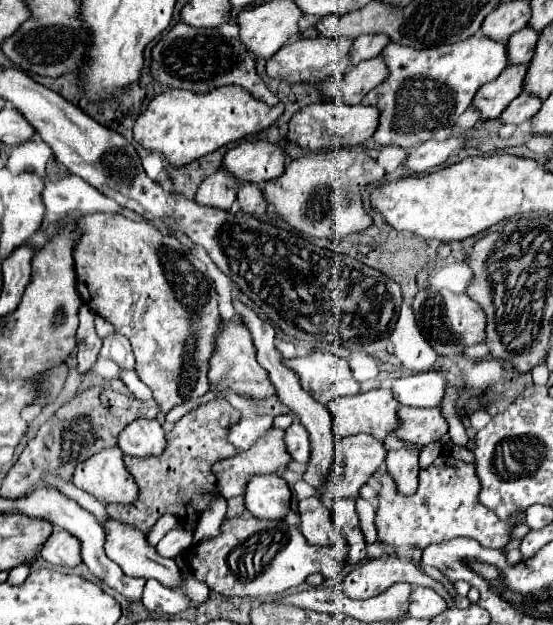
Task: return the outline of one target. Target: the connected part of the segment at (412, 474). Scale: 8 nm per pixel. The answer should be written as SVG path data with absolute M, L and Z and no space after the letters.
M404 446L400 450L390 450L386 458L388 474L394 478L398 492L410 496L418 488L418 450L414 446Z

